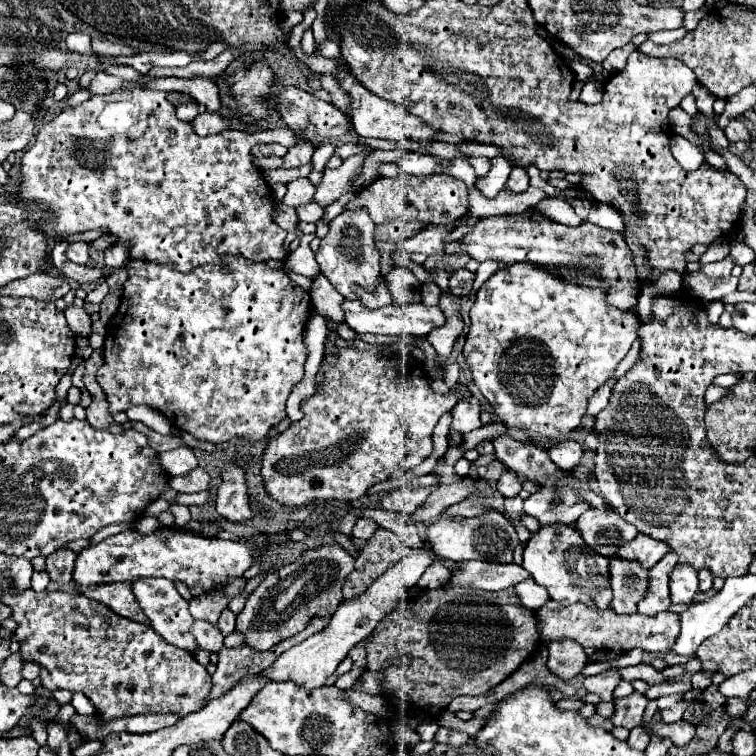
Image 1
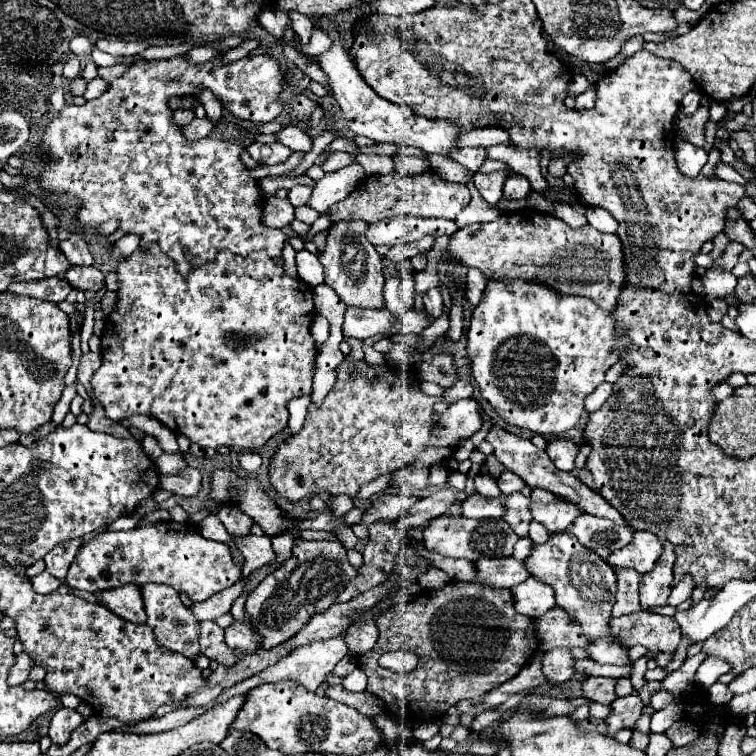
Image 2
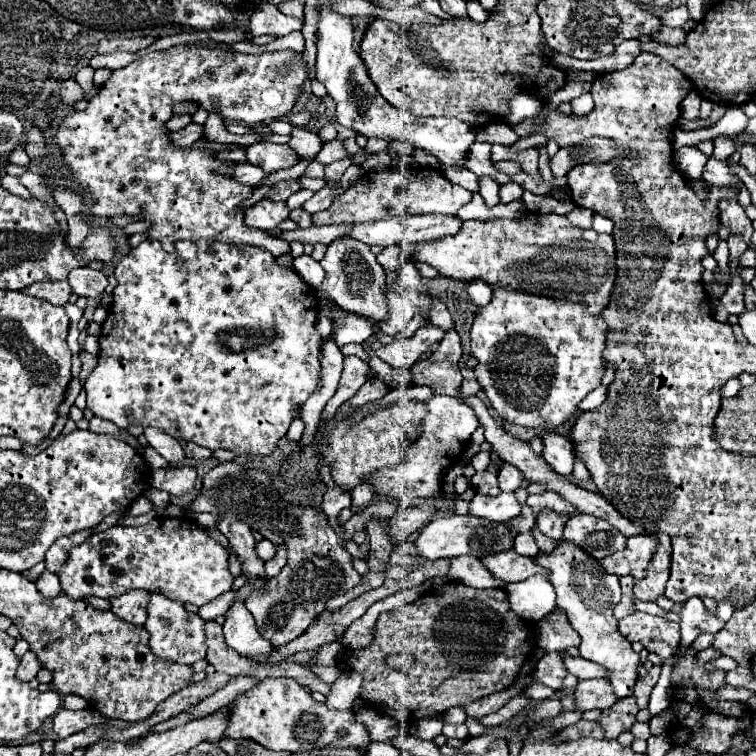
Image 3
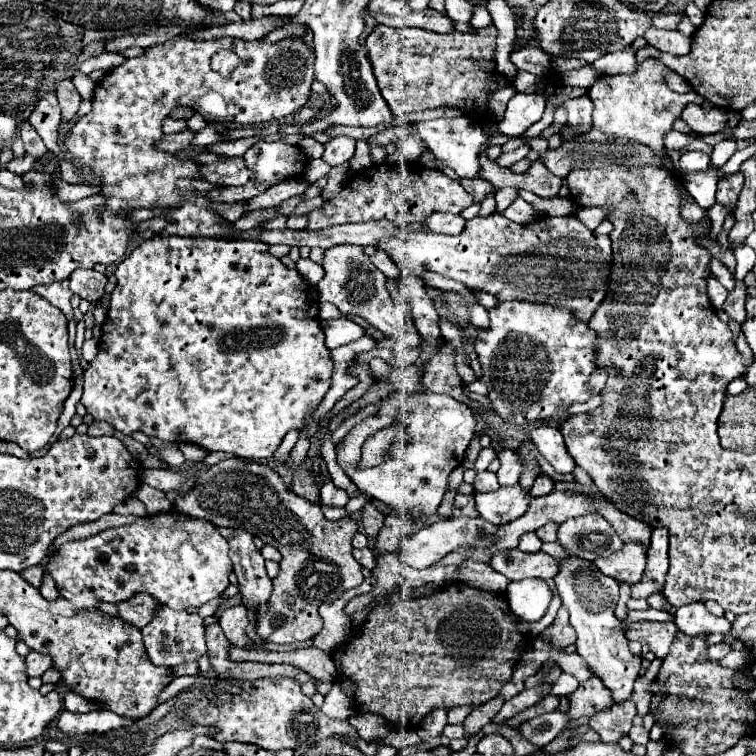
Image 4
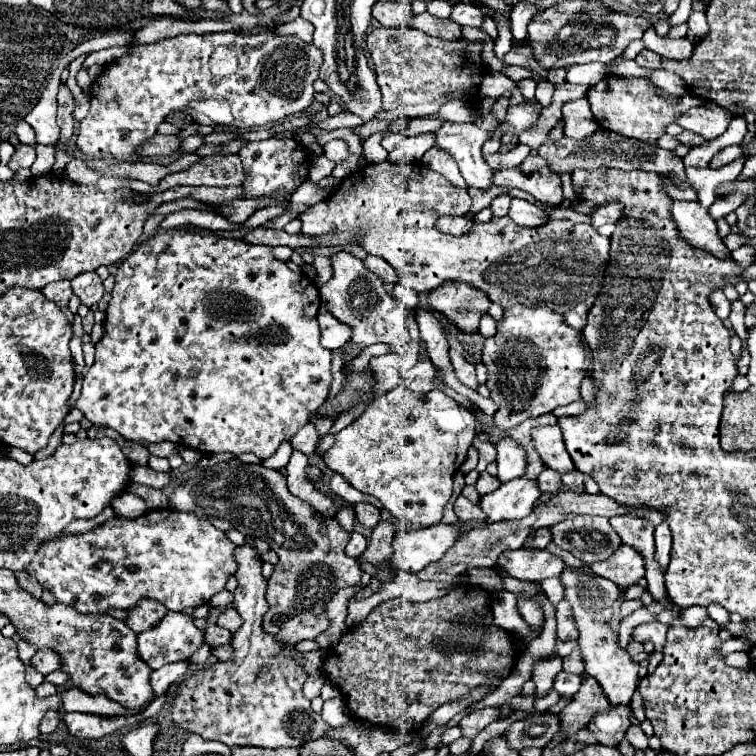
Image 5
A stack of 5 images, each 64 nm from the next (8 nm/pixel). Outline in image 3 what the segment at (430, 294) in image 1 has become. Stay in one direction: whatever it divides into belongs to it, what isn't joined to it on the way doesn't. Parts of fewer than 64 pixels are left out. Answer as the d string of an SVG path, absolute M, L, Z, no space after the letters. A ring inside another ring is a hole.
M430 296L430 300L432 300L432 306L430 306L430 322L440 324L440 328L444 328L448 332L454 322L452 322L452 316L450 316L446 304L438 296Z

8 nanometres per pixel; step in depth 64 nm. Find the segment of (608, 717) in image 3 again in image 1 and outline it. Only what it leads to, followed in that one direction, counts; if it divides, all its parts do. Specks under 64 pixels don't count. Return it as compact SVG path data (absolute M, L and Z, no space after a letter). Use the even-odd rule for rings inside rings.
M636 690L626 698L614 700L614 706L616 706L616 712L612 716L614 726L624 726L624 728L630 728L630 730L640 726L642 718L644 718L646 704L648 704L646 696L636 692Z

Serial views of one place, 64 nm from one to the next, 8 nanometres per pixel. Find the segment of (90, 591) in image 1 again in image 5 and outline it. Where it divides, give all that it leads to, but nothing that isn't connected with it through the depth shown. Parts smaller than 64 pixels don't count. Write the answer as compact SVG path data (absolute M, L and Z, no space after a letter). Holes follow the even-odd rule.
M144 598L144 600L140 600L140 604L136 604L136 608L126 610L126 614L128 614L126 624L134 632L144 632L144 630L152 628L154 624L158 624L166 612L168 610L164 608L164 604Z

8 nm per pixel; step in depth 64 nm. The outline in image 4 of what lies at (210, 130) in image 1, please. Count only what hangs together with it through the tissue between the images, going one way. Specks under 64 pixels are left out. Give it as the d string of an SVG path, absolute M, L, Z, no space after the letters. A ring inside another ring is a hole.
M182 130L182 132L178 132L178 134L164 134L158 142L156 142L156 146L160 148L160 150L166 150L166 152L180 152L180 150L184 150L190 142L192 142L192 138L196 136L196 132L192 132L192 130Z

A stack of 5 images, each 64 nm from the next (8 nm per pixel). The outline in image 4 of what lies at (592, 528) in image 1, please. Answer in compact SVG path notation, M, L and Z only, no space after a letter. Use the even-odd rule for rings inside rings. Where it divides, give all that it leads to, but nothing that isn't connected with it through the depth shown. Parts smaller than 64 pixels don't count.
M586 514L570 518L558 528L558 542L568 554L584 560L608 558L624 546L614 528L600 514Z

